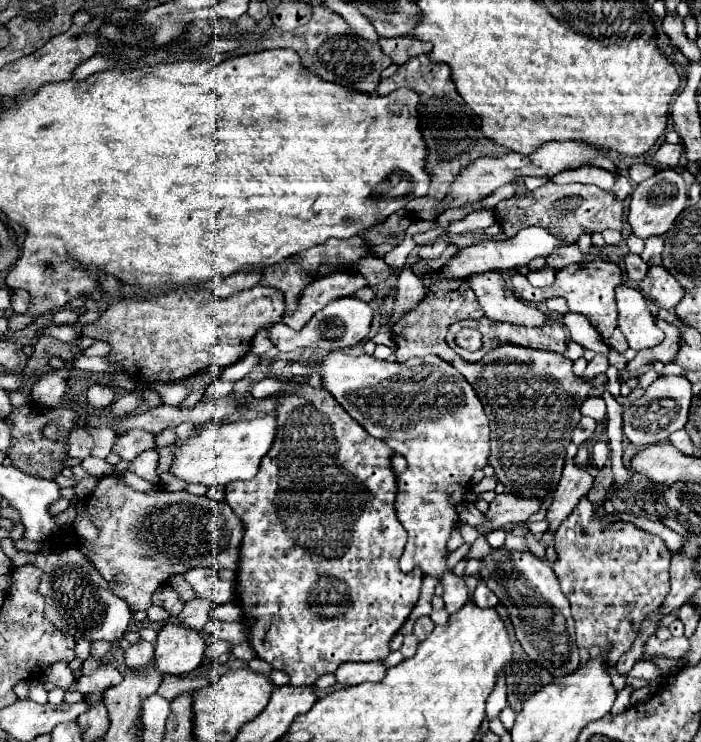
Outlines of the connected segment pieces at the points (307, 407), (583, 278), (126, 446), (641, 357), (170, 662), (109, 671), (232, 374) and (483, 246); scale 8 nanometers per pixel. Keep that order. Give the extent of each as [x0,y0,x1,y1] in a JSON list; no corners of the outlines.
[[226,384,422,686],[511,260,628,354],[114,430,156,460],[626,318,680,370],[154,624,206,676],[70,662,122,694],[220,352,263,382],[438,226,564,278]]

